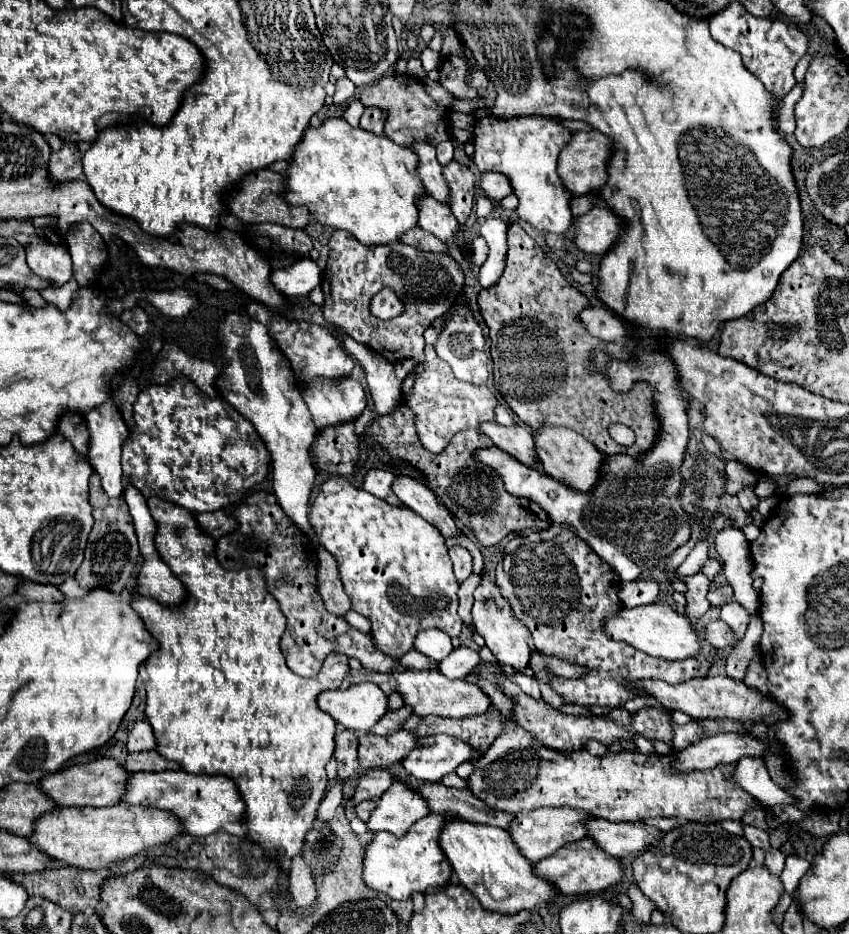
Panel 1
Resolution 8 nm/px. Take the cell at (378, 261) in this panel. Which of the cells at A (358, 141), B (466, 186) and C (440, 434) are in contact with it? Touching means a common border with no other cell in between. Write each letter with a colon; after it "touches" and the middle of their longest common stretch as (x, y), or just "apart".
A: touches (360, 242)
B: apart
C: touches (423, 354)

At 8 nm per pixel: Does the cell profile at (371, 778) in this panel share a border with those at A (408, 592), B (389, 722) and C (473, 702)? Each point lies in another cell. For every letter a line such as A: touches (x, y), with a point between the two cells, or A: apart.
A: apart
B: apart
C: apart

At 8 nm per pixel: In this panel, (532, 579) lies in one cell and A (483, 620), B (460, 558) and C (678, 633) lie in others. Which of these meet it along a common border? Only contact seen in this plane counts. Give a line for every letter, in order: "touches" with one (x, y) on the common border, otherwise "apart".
A: touches (513, 612)
B: apart
C: touches (634, 646)

